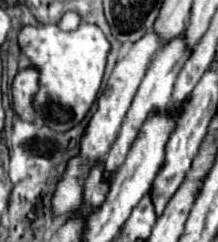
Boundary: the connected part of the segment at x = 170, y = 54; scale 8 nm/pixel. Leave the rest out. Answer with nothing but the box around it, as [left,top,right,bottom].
[104,32,192,174]

